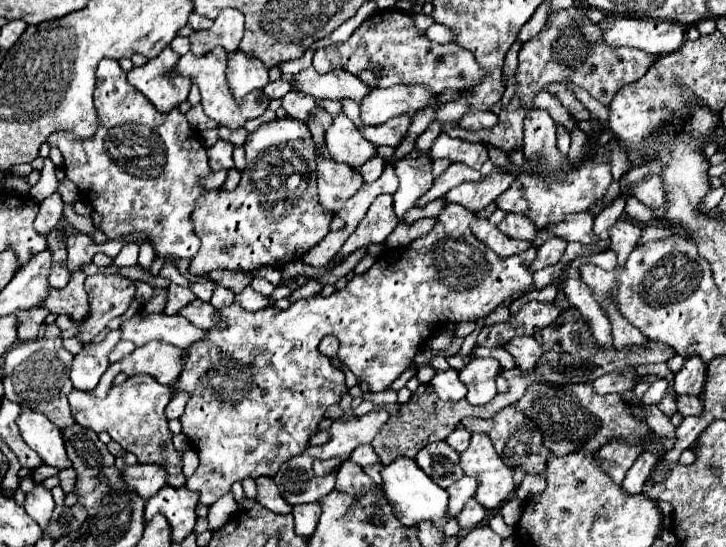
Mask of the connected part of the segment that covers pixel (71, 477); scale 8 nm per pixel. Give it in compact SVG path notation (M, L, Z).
M70 469L70 471L62 471L58 475L60 475L60 487L62 487L62 491L64 493L72 493L76 489L76 481L78 481L76 471Z

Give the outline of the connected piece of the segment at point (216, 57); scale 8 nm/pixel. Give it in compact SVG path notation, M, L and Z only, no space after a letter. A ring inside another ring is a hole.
M216 47L216 51L210 51L208 55L204 57L196 57L192 53L186 53L180 57L180 61L176 63L176 71L184 77L190 77L198 83L200 87L200 95L202 95L202 107L204 107L204 113L214 119L218 125L224 125L228 129L240 129L244 127L244 123L248 119L254 119L258 115L262 115L266 109L268 109L268 103L270 99L262 93L262 91L252 91L250 95L244 97L242 103L238 103L234 97L232 97L232 91L230 91L230 85L226 81L226 67L228 67L228 53L222 49L222 47Z

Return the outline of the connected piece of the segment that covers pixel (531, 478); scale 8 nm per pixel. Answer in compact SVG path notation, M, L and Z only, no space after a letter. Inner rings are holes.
M526 475L515 490L515 495L521 500L526 500L534 495L541 494L545 488L546 477L541 477L541 475Z

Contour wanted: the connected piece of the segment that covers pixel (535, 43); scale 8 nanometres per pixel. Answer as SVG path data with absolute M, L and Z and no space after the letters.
M570 7L562 11L550 13L544 29L524 43L520 57L518 57L518 69L514 73L518 89L508 103L498 113L498 123L490 129L476 131L476 133L462 133L460 127L444 125L444 133L452 137L460 137L466 141L482 141L490 143L502 151L510 151L516 147L522 147L522 121L532 109L532 99L542 91L548 83L574 83L588 91L594 99L608 105L616 91L620 91L624 85L634 83L636 79L644 77L646 71L652 67L654 57L640 51L640 49L614 49L608 47L602 41L602 33L598 31L598 25L592 23L584 9Z

